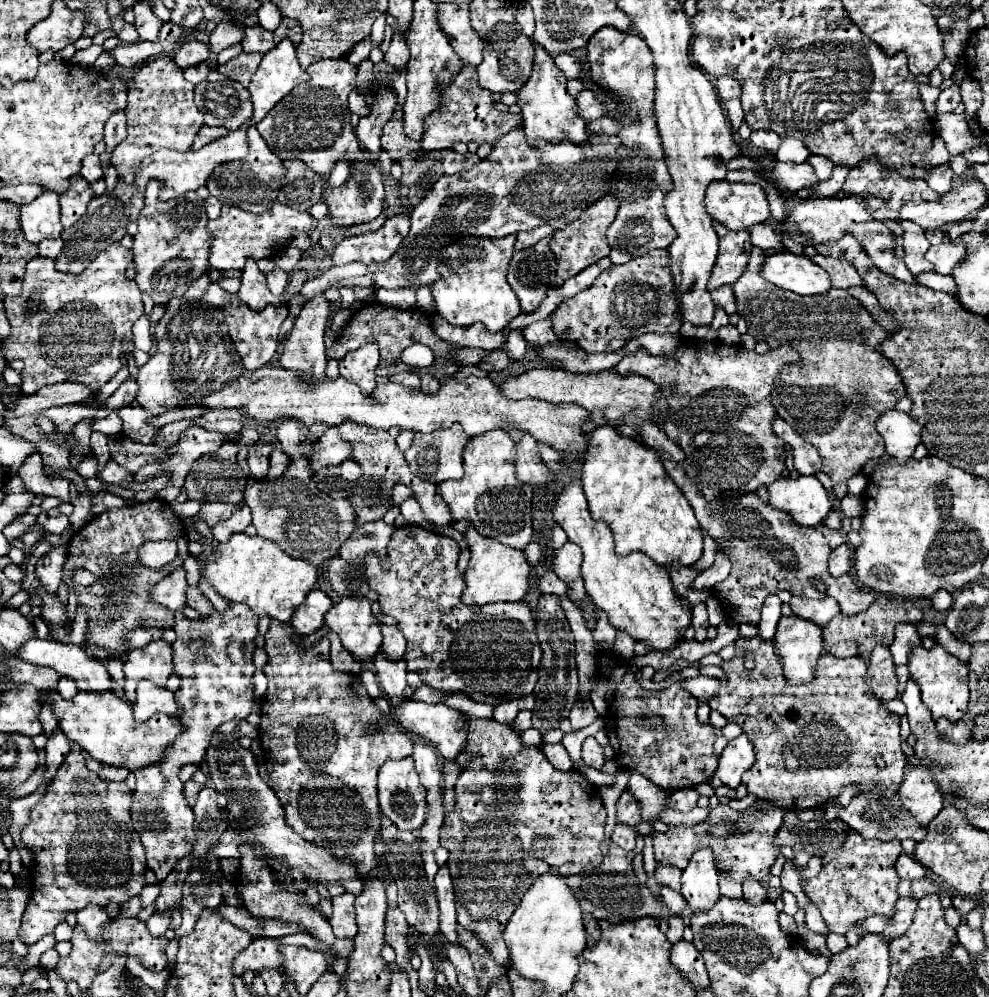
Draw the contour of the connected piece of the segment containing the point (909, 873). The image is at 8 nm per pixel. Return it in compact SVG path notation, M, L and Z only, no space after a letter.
M901 854L897 858L897 874L899 878L909 878L909 880L915 880L915 878L923 878L927 876L927 868L923 868L913 856L907 856L907 854Z

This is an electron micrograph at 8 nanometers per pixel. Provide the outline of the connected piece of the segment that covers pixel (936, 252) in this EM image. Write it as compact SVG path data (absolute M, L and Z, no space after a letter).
M945 242L939 246L931 246L925 252L925 260L929 260L935 266L935 272L939 274L951 274L951 270L955 268L955 264L959 264L965 256L965 246L961 244L953 244L953 242Z

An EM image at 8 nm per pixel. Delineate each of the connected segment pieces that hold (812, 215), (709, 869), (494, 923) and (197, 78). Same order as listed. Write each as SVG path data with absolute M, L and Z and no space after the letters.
M845 196L845 198L823 198L823 200L797 200L795 210L791 210L789 218L785 218L785 226L789 230L789 234L799 242L805 244L807 240L815 240L815 242L829 242L829 240L839 240L845 234L853 234L861 248L867 252L867 256L873 260L873 264L897 278L897 280L905 280L909 284L915 284L913 274L907 270L905 262L899 260L899 256L895 256L895 240L893 240L893 232L887 228L887 224L873 220L873 216L869 214L869 210L865 208L863 200L859 200L859 196Z
M703 848L695 852L681 876L681 894L687 900L691 912L707 912L715 906L721 896L717 878L719 874L711 850Z
M469 718L469 732L467 732L467 744L465 750L471 752L471 764L467 764L467 768L463 768L463 772L459 774L459 780L455 784L455 810L449 812L445 816L445 824L441 828L441 846L449 850L449 860L447 866L451 870L451 878L453 882L457 882L455 886L455 906L457 906L457 922L471 930L473 934L477 934L489 948L489 952L493 954L493 958L501 964L509 962L509 948L503 942L503 928L507 924L507 920L511 918L511 912L517 908L519 900L523 898L523 892L527 892L527 888L531 888L531 884L535 882L537 876L541 874L561 874L561 876L569 876L575 872L585 872L589 868L595 868L603 862L603 854L599 850L601 842L603 842L603 828L605 828L605 818L607 812L603 808L601 796L597 786L593 786L579 770L571 770L571 772L559 772L555 770L547 758L543 756L541 748L533 748L533 746L525 746L519 738L519 732L515 732L515 728L511 728L511 724L499 724L493 718L491 720L483 720L483 718Z
M207 62L197 64L197 66L189 66L189 68L183 70L185 80L191 82L191 84L199 84L207 74L209 74L209 64L207 64Z

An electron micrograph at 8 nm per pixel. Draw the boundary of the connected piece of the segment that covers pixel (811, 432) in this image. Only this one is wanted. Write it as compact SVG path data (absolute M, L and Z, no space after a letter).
M753 248L747 270L733 284L737 314L745 318L749 334L755 340L767 342L769 348L791 346L799 352L799 364L787 364L787 368L783 368L783 372L779 372L775 378L771 402L777 414L817 448L823 460L823 472L833 480L833 494L841 500L847 496L847 480L859 472L865 462L885 454L883 438L875 430L875 422L883 412L893 410L895 404L905 396L905 384L897 368L875 350L877 344L883 342L889 334L869 316L859 300L851 298L847 290L831 290L823 298L815 296L813 300L775 288L765 282L763 276L759 276L759 264L763 264L763 256L767 256L763 250Z

